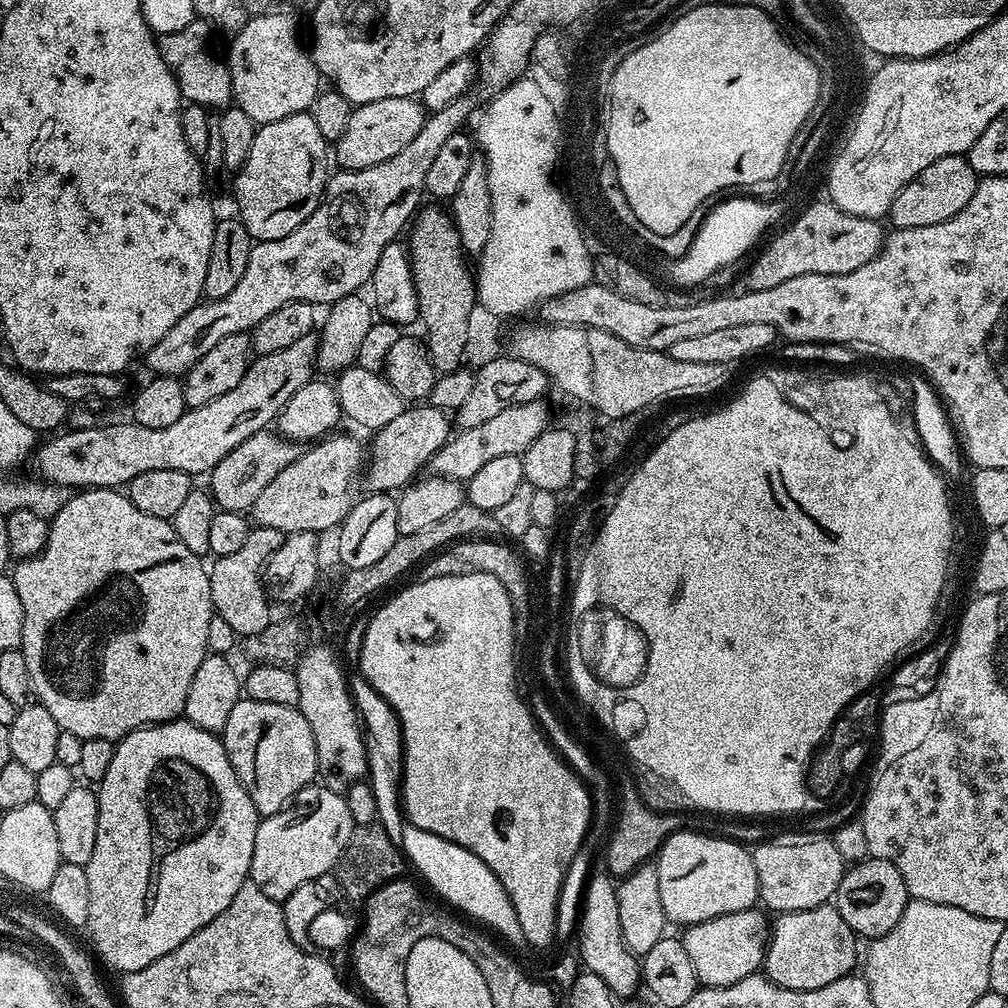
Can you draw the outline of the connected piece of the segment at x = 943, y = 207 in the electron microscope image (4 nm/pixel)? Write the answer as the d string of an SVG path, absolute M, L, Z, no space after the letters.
M967 155L938 158L938 162L930 162L922 174L918 174L894 198L886 220L892 223L893 229L905 228L914 230L914 226L935 226L937 222L946 222L974 198L974 190L978 183L976 171L970 166Z

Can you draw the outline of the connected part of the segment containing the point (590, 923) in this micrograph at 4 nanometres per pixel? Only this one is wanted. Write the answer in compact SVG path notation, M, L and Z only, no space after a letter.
M593 875L583 892L582 911L579 913L578 937L580 936L579 959L587 971L598 974L613 996L632 996L642 984L642 964L637 953L631 952L622 938L622 926L618 918L617 885L613 877Z

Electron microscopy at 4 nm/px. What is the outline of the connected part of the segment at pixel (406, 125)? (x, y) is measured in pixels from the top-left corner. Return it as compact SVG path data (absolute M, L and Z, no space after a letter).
M403 96L402 98L378 98L378 102L357 104L350 114L350 122L346 122L346 130L342 130L342 138L334 141L334 160L346 172L366 170L370 166L378 166L378 162L386 162L406 150L414 138L418 138L418 130L422 130L426 119L426 109L419 99Z

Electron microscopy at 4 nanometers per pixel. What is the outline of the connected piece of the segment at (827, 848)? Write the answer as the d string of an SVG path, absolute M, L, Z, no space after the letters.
M811 830L788 832L773 840L761 839L756 846L751 849L751 854L758 874L758 900L769 913L810 910L835 897L846 871L846 862L838 854L831 835Z

